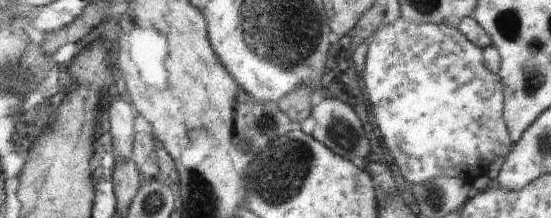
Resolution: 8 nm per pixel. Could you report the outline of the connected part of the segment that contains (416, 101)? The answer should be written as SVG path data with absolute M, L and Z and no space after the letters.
M399 17L388 25L380 26L369 39L367 45L368 50L363 62L365 67L361 73L361 78L364 80L367 99L369 100L370 117L375 118L376 123L374 126L381 133L380 139L390 149L390 153L394 161L396 161L396 165L400 168L400 173L404 179L414 185L436 179L439 175L447 175L462 178L465 182L471 183L474 177L486 173L496 158L504 158L507 153L512 151L514 144L511 142L503 116L504 94L500 76L497 73L492 73L484 65L483 48L479 48L471 41L468 41L458 28L430 22L409 22Z

